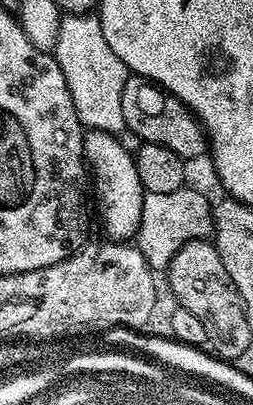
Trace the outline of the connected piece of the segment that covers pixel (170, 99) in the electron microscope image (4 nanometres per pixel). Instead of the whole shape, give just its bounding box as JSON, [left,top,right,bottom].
[120,75,208,162]

